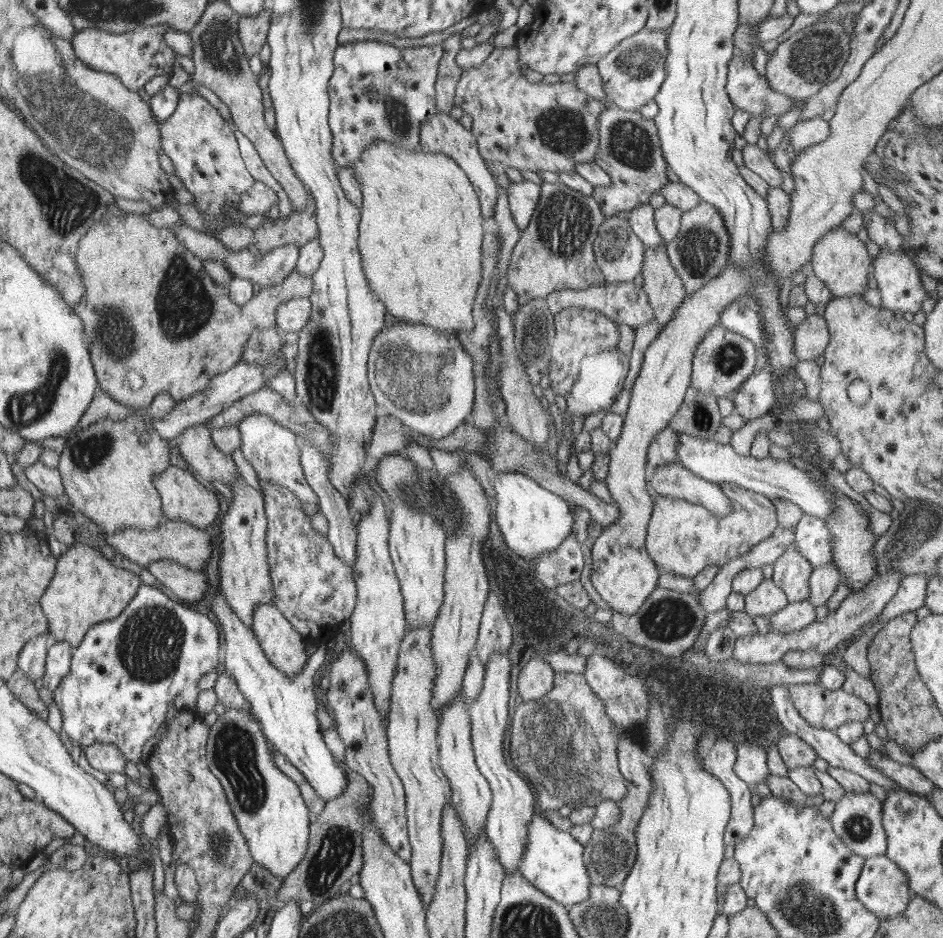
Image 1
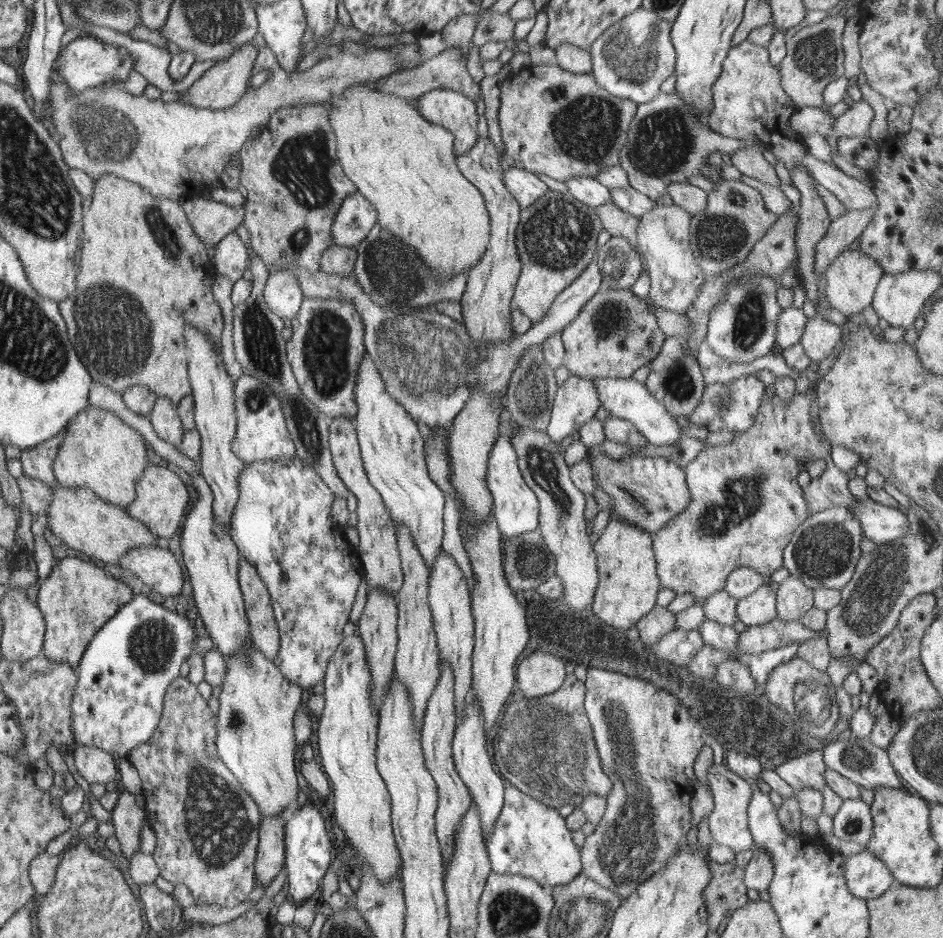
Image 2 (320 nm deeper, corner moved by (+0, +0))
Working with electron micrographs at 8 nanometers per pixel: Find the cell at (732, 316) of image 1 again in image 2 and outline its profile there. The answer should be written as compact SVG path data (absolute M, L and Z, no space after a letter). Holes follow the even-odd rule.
M783 308L776 320L775 350L783 350L800 342L808 318L801 309Z

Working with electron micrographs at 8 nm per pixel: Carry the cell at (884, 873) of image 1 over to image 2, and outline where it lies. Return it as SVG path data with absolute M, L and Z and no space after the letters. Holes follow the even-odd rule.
M867 850L843 857L847 890L857 898L869 900L881 896L894 879L883 862Z

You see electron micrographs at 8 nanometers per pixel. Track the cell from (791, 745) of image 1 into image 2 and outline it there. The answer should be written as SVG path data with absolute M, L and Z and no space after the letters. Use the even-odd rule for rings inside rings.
M810 750L801 754L798 758L787 760L775 768L776 776L791 786L794 792L804 788L822 790L824 783L825 764L822 753L819 750Z

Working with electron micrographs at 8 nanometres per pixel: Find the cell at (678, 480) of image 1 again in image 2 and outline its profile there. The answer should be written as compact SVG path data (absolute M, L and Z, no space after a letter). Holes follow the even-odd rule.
M597 446L588 449L585 456L593 471L593 483L609 497L610 515L619 517L627 525L633 525L653 535L671 518L682 512L690 501L686 488L684 469L664 457L637 455L628 460L616 461Z

